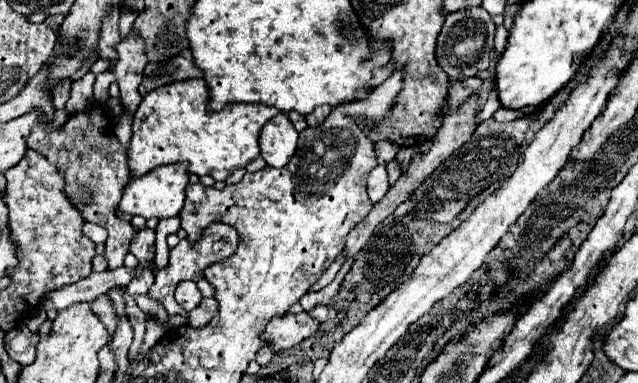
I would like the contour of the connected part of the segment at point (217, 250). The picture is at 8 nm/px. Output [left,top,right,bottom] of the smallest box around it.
[150,222,238,317]

